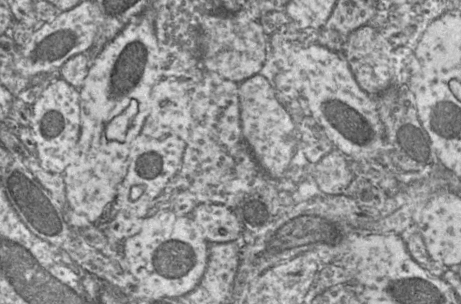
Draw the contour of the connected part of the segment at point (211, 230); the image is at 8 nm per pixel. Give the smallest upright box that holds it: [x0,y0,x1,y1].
[190,203,242,244]

